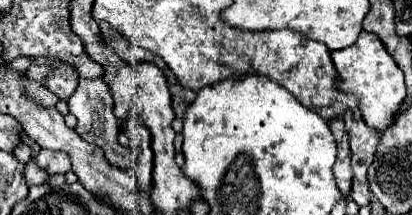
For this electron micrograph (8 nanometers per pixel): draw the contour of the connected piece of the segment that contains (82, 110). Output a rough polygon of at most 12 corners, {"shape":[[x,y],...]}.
{"shape":[[103,77],[79,79],[67,99],[75,131],[129,167],[117,143],[113,99]]}

